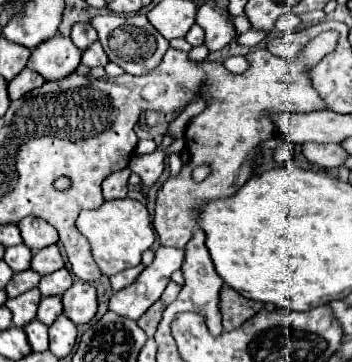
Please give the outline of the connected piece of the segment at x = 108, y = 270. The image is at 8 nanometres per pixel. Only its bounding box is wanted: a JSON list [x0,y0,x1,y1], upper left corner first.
[75,198,155,276]

